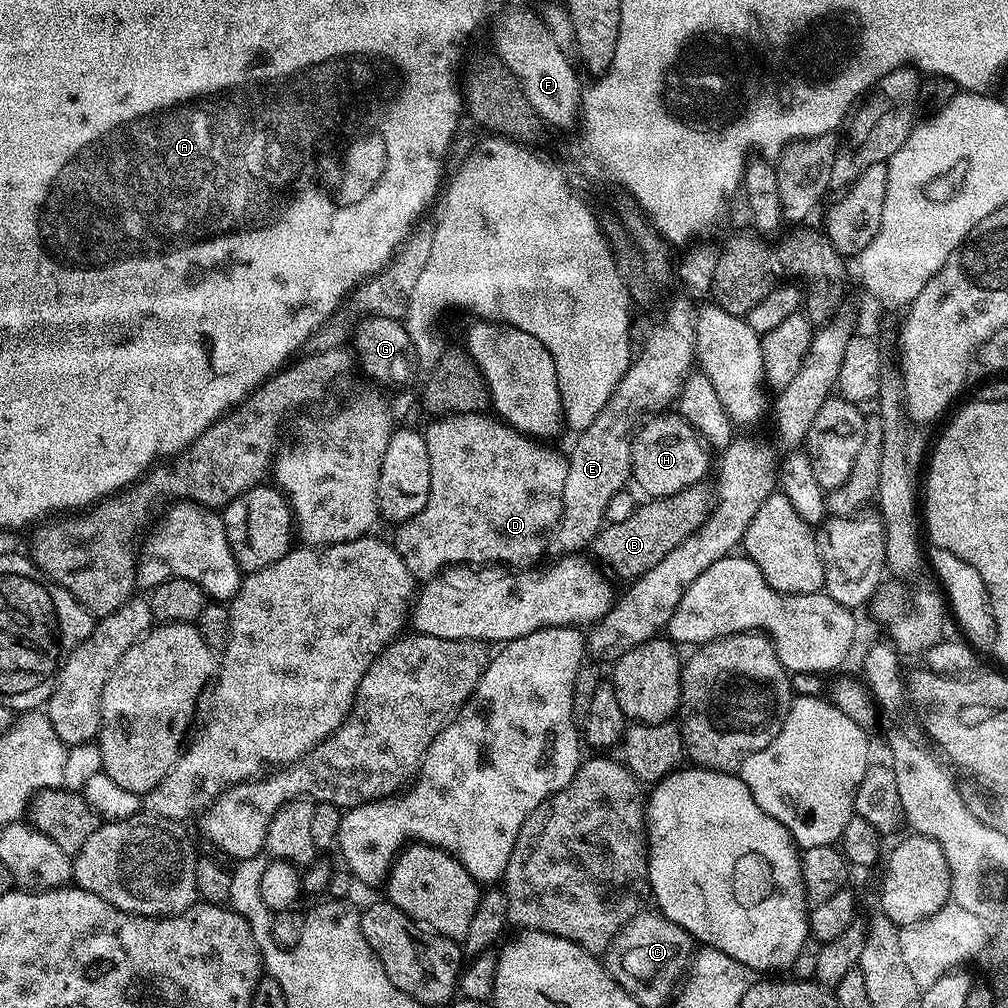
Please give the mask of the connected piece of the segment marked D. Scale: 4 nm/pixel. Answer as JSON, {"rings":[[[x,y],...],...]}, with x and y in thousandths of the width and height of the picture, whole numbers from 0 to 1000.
{"rings":[[[475,408],[440,413],[420,426],[427,450],[427,494],[411,514],[392,521],[393,533],[387,536],[399,558],[403,558],[403,565],[414,576],[424,577],[449,562],[496,561],[508,565],[528,562],[536,551],[541,551],[542,533],[556,517],[563,455],[509,428],[489,412],[480,412]]]}

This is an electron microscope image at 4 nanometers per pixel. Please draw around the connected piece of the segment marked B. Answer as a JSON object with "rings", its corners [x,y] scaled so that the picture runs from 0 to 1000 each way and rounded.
{"rings":[[[691,482],[668,492],[653,492],[639,499],[632,503],[629,511],[621,514],[621,518],[600,519],[585,541],[585,548],[609,570],[616,571],[619,577],[632,575],[641,569],[641,565],[653,562],[653,558],[657,558],[657,554],[661,554],[669,542],[694,525],[704,507],[704,488],[698,482]]]}

